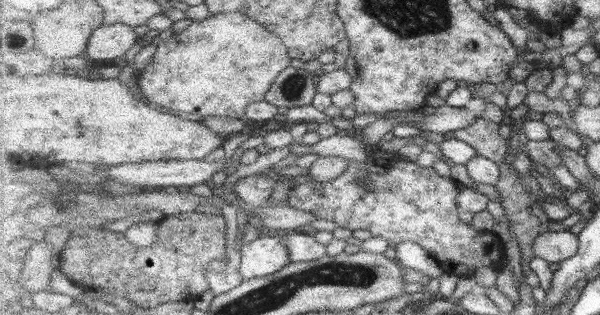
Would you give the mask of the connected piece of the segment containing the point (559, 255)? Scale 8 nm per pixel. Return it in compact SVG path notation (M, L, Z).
M548 230L538 234L532 244L534 255L541 257L548 264L560 264L578 252L580 244L578 236L570 233L569 230Z

